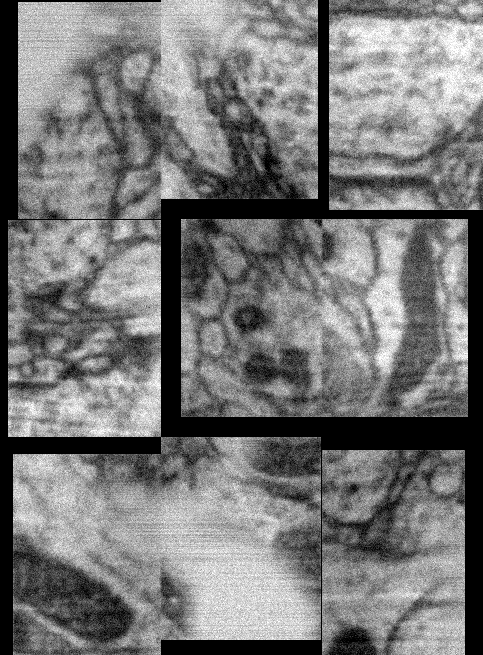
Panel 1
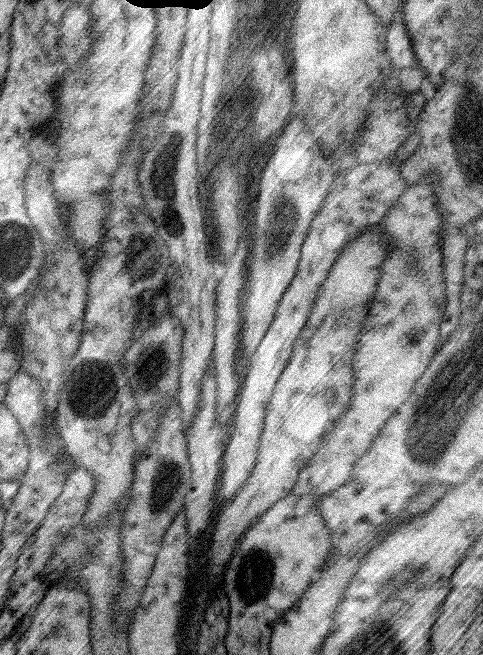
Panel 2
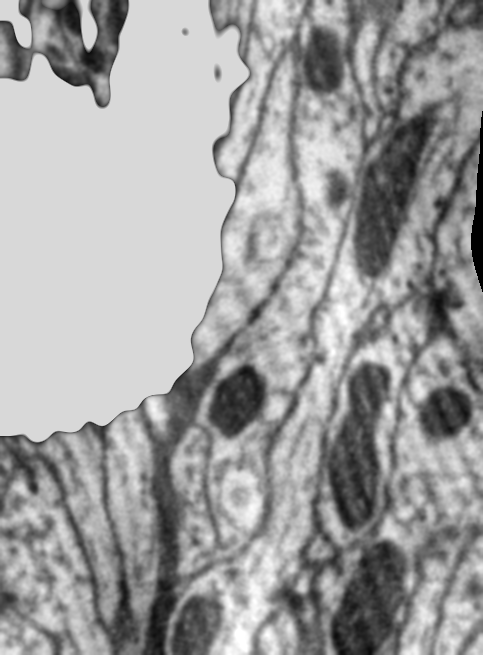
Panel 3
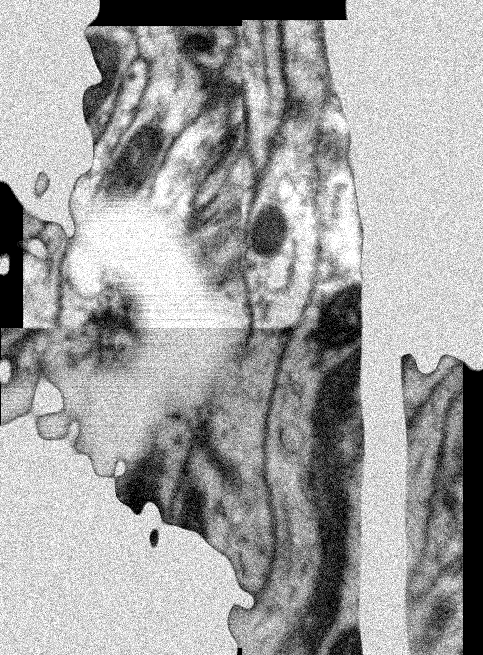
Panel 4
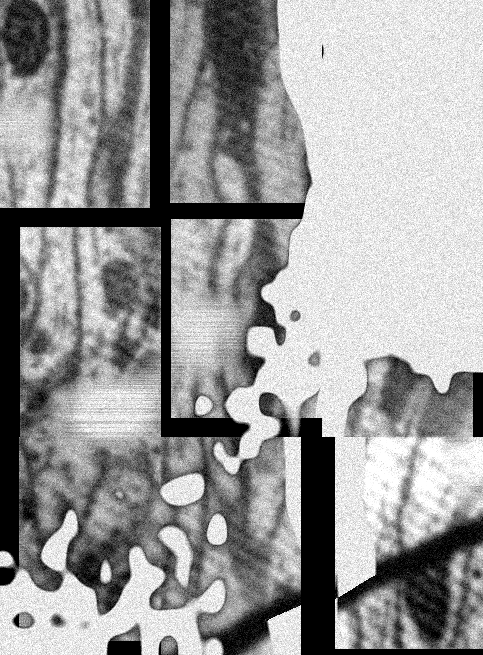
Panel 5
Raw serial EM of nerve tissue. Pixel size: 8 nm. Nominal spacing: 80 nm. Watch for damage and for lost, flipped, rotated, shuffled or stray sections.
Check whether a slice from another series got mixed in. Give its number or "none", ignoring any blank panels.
1

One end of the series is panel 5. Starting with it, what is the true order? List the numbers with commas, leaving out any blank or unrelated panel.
5, 3, 2, 4

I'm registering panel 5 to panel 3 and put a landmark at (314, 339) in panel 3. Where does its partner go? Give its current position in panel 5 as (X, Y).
(400, 540)

